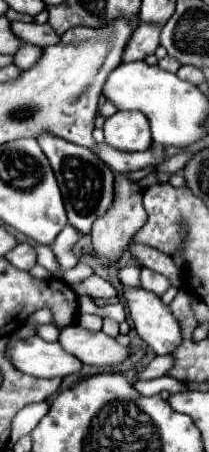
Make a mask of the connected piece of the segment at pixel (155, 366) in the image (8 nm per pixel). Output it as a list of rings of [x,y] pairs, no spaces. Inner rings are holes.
[[[171,354],[156,356],[139,375],[138,380],[151,380],[161,377],[173,367],[174,359]]]

